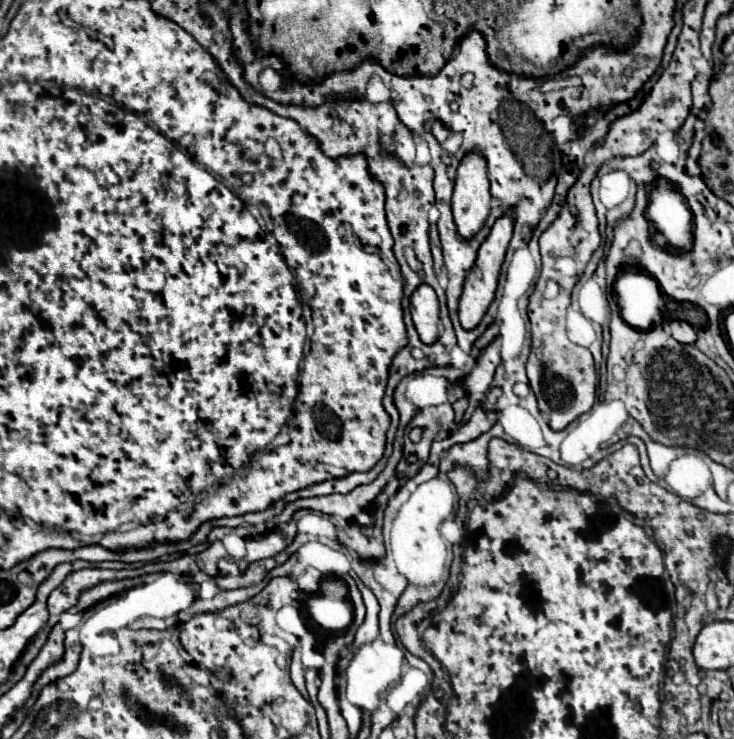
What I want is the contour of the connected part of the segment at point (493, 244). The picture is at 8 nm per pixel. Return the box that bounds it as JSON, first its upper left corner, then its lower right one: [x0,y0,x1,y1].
[459,211,515,329]

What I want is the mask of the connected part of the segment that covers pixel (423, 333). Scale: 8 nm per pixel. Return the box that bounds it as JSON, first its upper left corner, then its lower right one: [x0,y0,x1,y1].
[411,283,439,343]

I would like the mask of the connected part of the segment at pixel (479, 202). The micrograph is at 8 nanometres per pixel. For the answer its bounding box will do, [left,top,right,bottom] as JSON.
[453,151,489,239]

